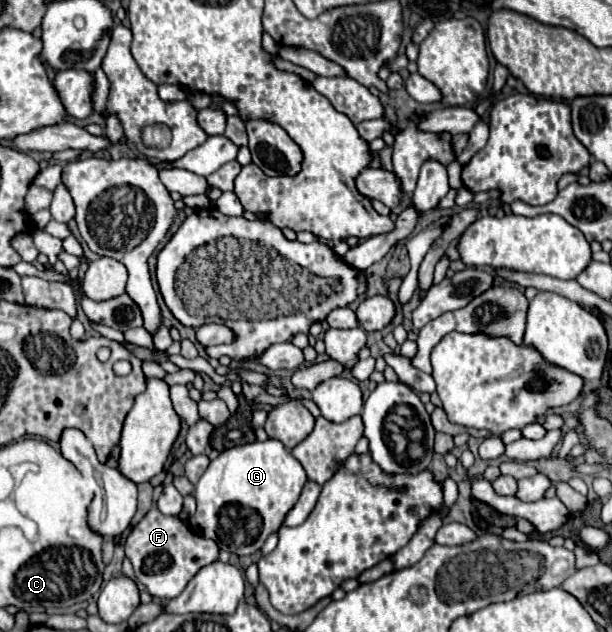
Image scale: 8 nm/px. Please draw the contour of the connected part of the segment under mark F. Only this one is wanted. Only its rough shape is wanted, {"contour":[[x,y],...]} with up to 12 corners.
{"contour":[[153,507],[127,539],[135,577],[161,601],[217,561],[213,539]]}

